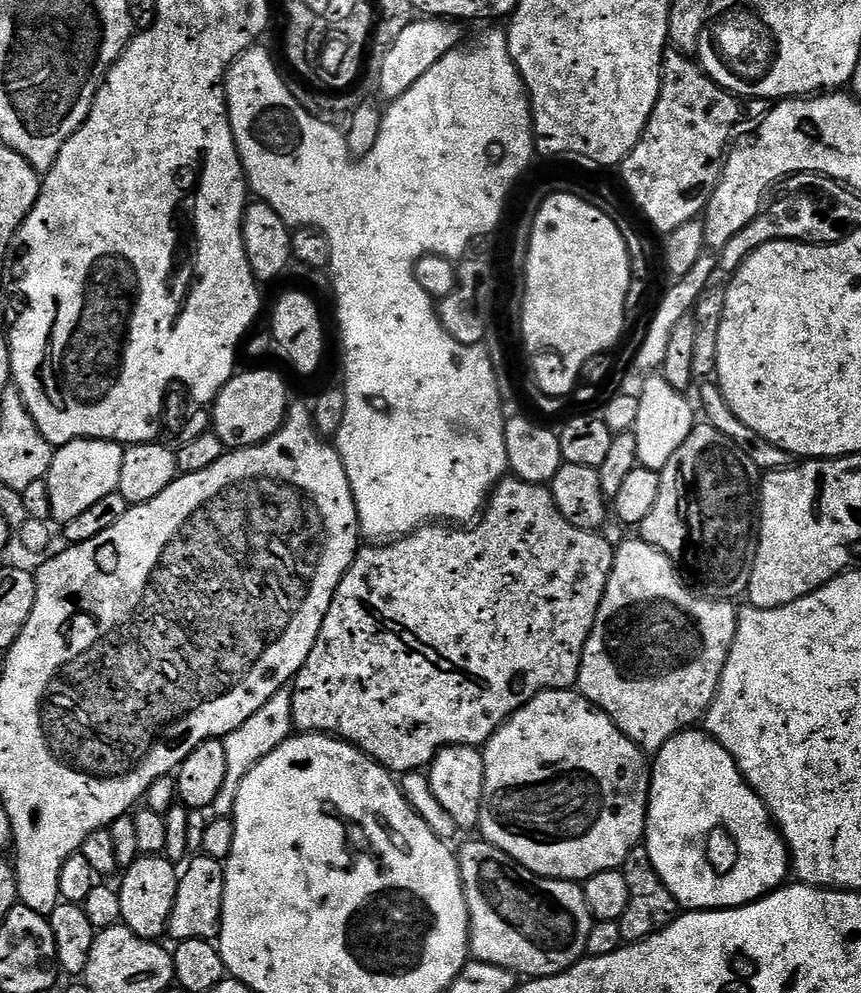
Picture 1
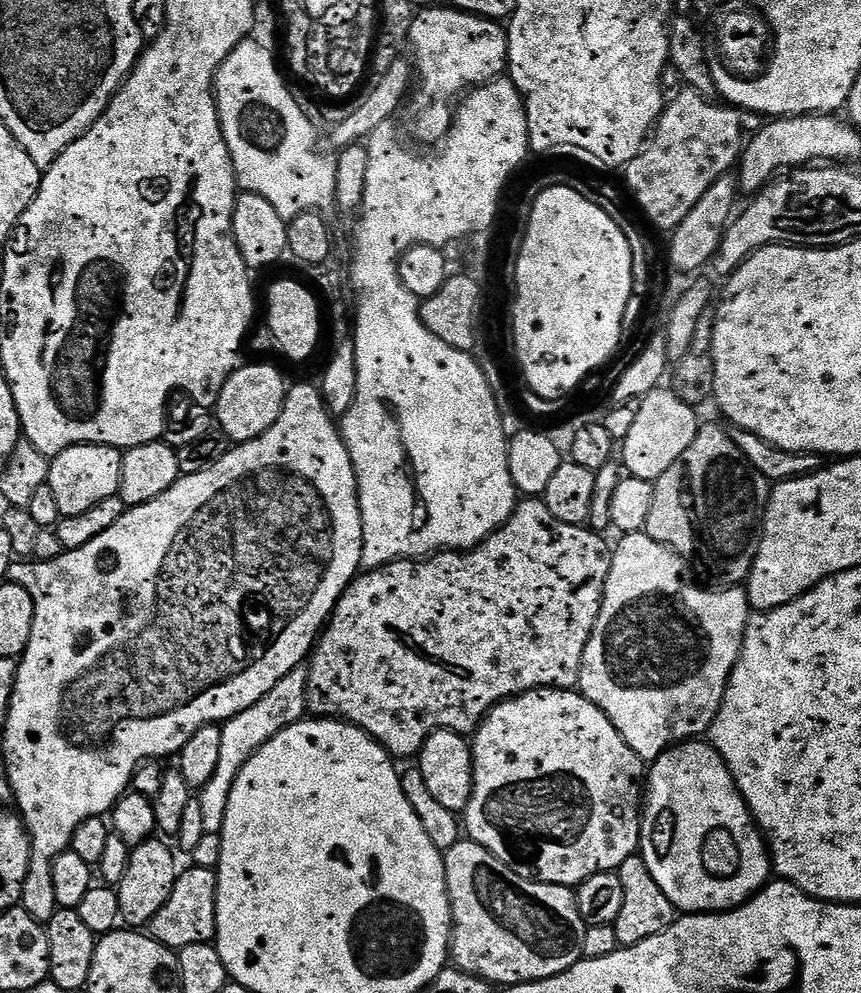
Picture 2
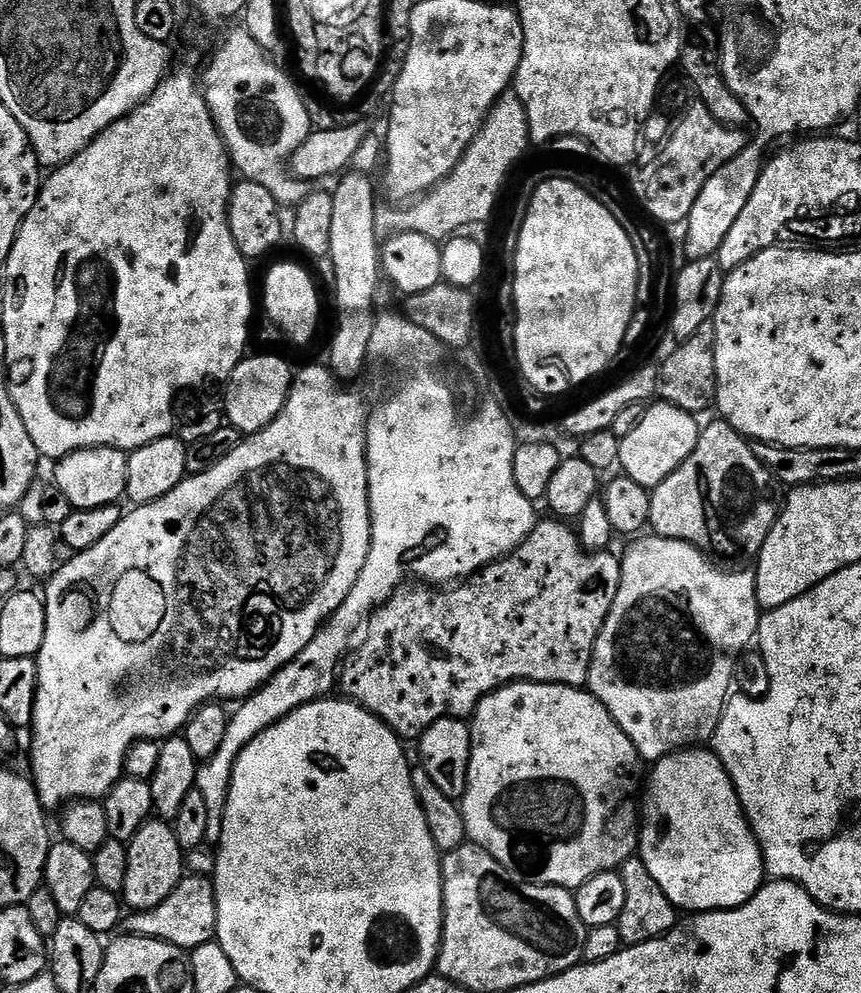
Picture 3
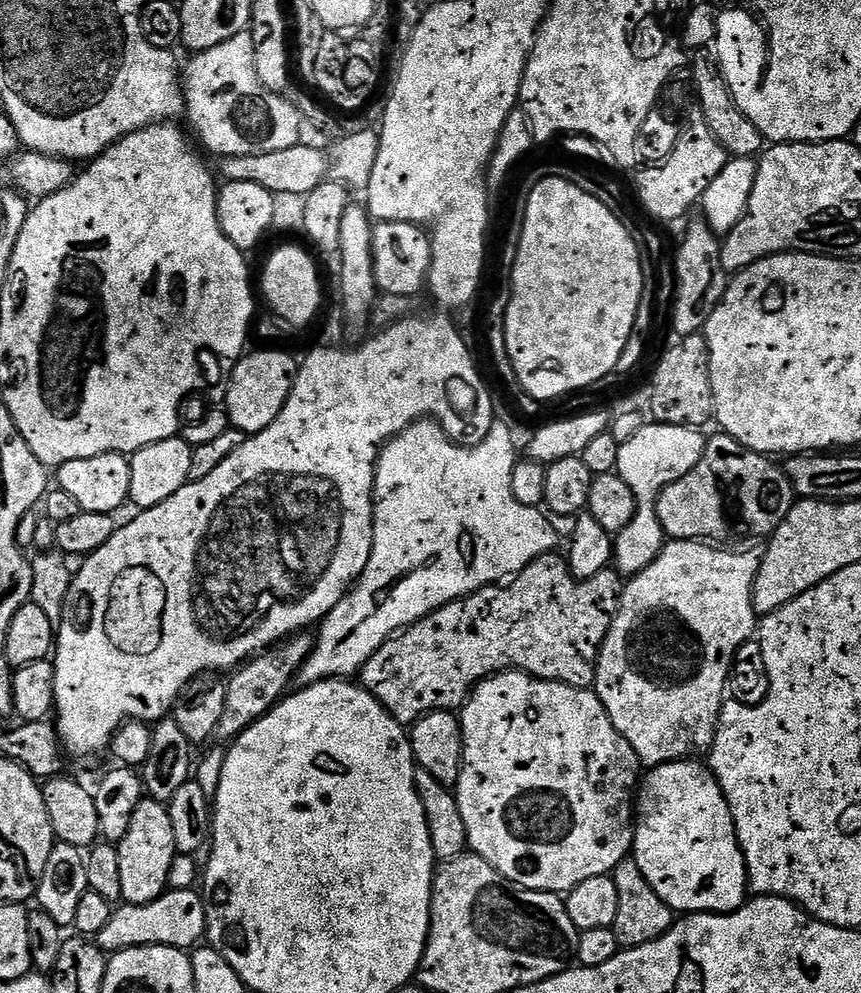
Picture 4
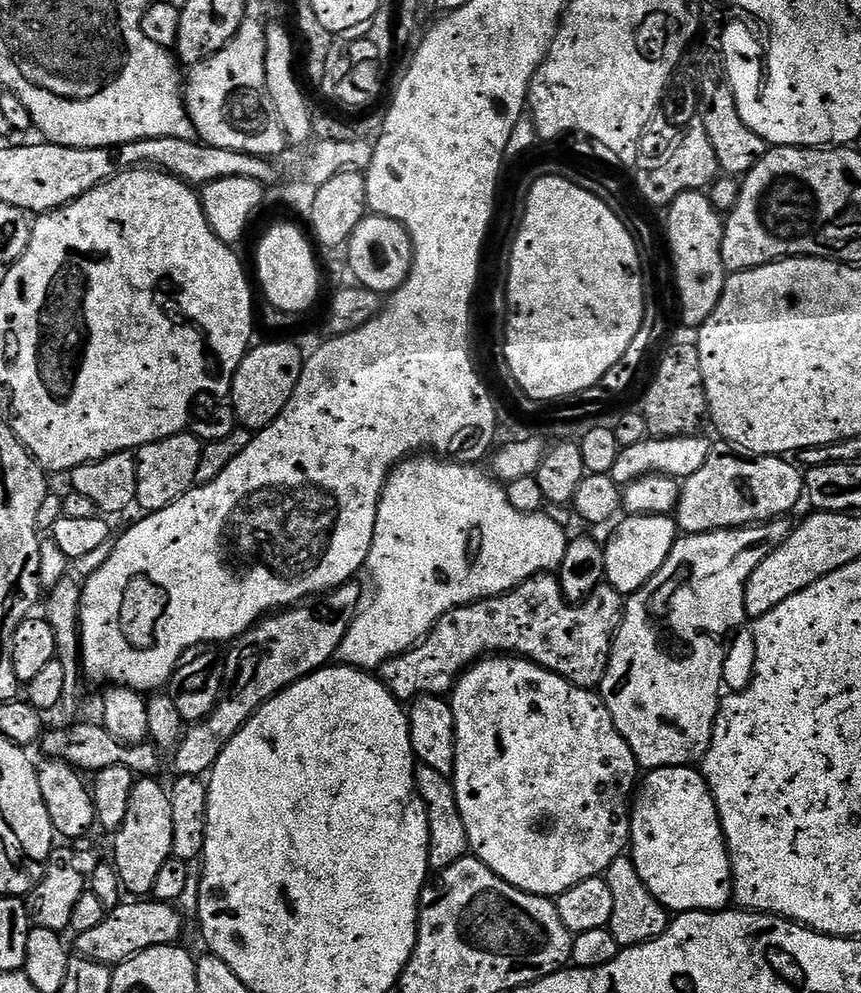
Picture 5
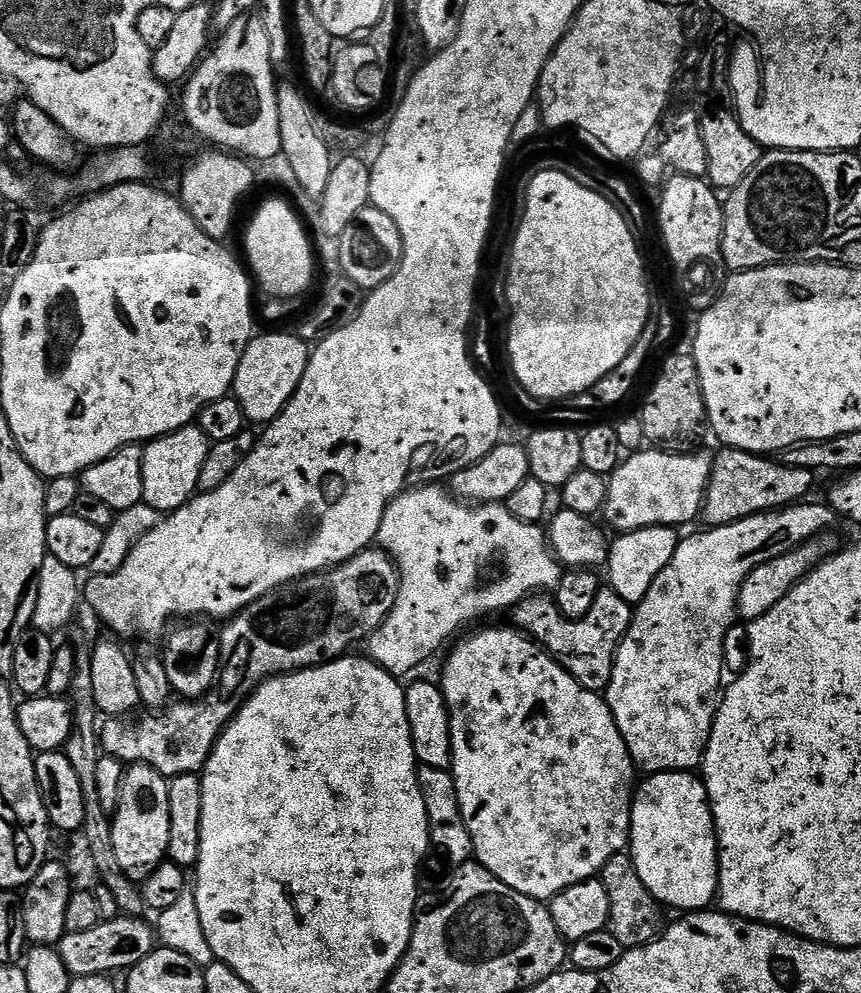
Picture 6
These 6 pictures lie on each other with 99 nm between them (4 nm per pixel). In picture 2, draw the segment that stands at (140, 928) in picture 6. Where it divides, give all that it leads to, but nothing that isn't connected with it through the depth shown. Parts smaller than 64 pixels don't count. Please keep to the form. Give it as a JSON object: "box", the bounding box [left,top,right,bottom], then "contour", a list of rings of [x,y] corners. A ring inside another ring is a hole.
{"box":[146,866,218,950],"contour":[[[188,866],[176,877],[176,885],[166,898],[166,906],[158,910],[158,914],[146,926],[147,931],[158,942],[167,948],[179,950],[195,944],[210,944],[216,938],[216,899],[218,898],[218,882],[216,872],[210,868]]]}

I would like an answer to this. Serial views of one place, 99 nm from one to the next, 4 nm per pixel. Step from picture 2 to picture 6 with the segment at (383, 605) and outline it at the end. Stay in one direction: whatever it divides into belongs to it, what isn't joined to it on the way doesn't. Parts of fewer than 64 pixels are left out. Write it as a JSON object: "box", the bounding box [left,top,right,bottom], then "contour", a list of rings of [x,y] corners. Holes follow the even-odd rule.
{"box":[515,586,633,694],"contour":[[[609,586],[601,587],[598,598],[588,615],[582,620],[567,620],[556,607],[555,599],[548,594],[533,594],[516,605],[515,627],[529,635],[544,651],[556,660],[586,690],[600,694],[605,691],[612,677],[612,664],[616,650],[628,628],[632,625],[633,605],[627,604]]]}

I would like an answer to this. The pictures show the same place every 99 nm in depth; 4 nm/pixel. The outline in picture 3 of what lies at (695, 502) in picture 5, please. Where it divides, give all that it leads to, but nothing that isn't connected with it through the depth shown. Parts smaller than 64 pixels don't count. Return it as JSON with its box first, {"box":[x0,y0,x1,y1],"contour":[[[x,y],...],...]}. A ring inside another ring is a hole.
{"box":[650,418,778,570],"contour":[[[716,418],[713,424],[705,423],[700,430],[698,438],[698,446],[694,446],[694,454],[690,454],[690,458],[686,458],[686,462],[682,462],[682,466],[678,466],[678,470],[674,470],[674,474],[670,474],[656,488],[651,489],[652,505],[650,506],[650,528],[657,536],[665,536],[671,540],[681,540],[690,546],[694,546],[698,551],[709,557],[713,564],[725,570],[744,570],[749,567],[759,556],[762,546],[766,542],[766,538],[770,534],[770,530],[774,526],[778,515],[778,500],[776,504],[776,491],[778,485],[772,479],[770,470],[764,467],[764,464],[754,454],[752,444],[745,437],[736,432],[722,418]]]}

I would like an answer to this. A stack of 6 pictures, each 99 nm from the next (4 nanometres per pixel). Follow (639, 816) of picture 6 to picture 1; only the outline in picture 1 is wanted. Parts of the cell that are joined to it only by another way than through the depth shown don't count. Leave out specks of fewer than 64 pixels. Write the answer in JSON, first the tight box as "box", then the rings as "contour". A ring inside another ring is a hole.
{"box":[644,730,790,910],"contour":[[[685,730],[672,736],[655,753],[650,764],[652,785],[648,791],[648,822],[644,840],[666,890],[674,894],[684,910],[741,908],[768,896],[790,876],[790,857],[768,807],[738,770],[734,758],[726,754],[713,736],[703,730]]]}

